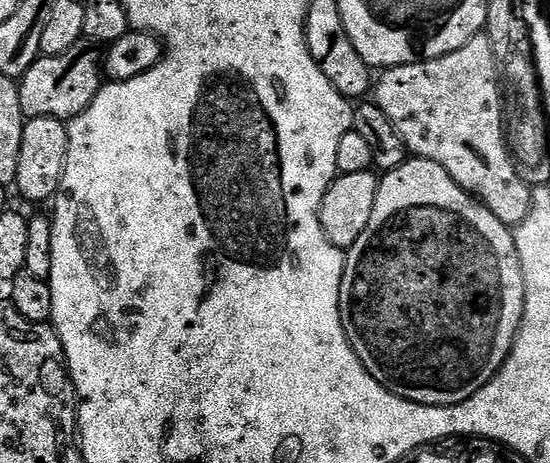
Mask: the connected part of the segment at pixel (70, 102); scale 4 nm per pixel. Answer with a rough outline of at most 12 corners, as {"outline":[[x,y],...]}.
{"outline":[[104,46],[40,55],[17,81],[24,118],[69,123],[105,84]]}

